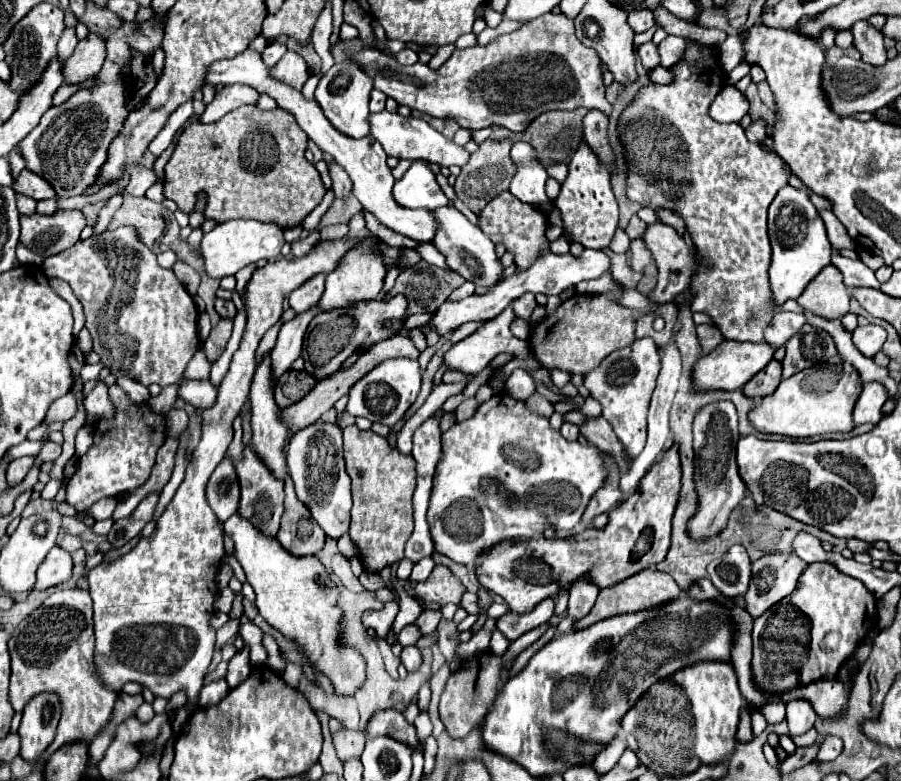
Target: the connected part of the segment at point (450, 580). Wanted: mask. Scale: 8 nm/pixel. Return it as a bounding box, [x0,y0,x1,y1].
[413,565,465,607]

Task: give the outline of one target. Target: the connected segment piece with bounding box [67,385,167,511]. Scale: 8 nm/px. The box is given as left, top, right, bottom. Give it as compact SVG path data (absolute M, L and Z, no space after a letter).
M117 385L109 387L111 401L117 407L113 419L99 419L93 429L93 447L79 457L77 471L67 483L67 503L77 511L85 511L103 497L119 497L131 493L135 487L149 479L155 465L157 449L167 439L165 419L151 411L147 405L131 405Z

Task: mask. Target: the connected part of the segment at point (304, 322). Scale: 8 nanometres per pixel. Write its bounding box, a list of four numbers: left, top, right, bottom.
[271,305,321,377]

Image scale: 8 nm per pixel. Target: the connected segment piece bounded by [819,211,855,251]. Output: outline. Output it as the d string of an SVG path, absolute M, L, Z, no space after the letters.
M821 211L819 213L825 221L825 227L827 227L827 235L829 235L829 241L833 245L835 251L841 251L841 249L855 249L855 243L853 239L849 239L849 233L847 229L839 223L839 219L831 213L831 211Z

